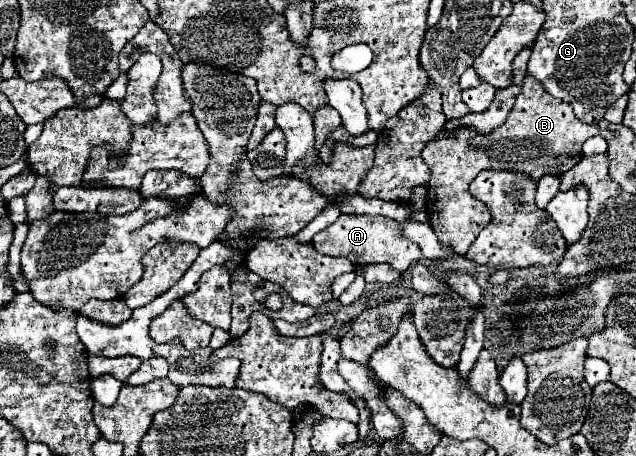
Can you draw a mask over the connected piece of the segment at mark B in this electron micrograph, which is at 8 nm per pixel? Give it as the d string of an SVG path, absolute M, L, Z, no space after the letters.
M527 76L503 126L489 134L479 134L475 128L465 126L453 132L443 128L435 140L423 148L421 158L431 170L431 178L427 182L429 222L437 238L441 238L441 242L449 242L449 246L457 248L459 254L469 250L477 234L491 220L489 208L469 194L469 182L481 170L493 168L521 172L535 182L543 174L561 176L581 160L581 144L599 132L597 126L585 126L585 122L575 118L567 102L561 102L541 90L543 86L535 78Z

